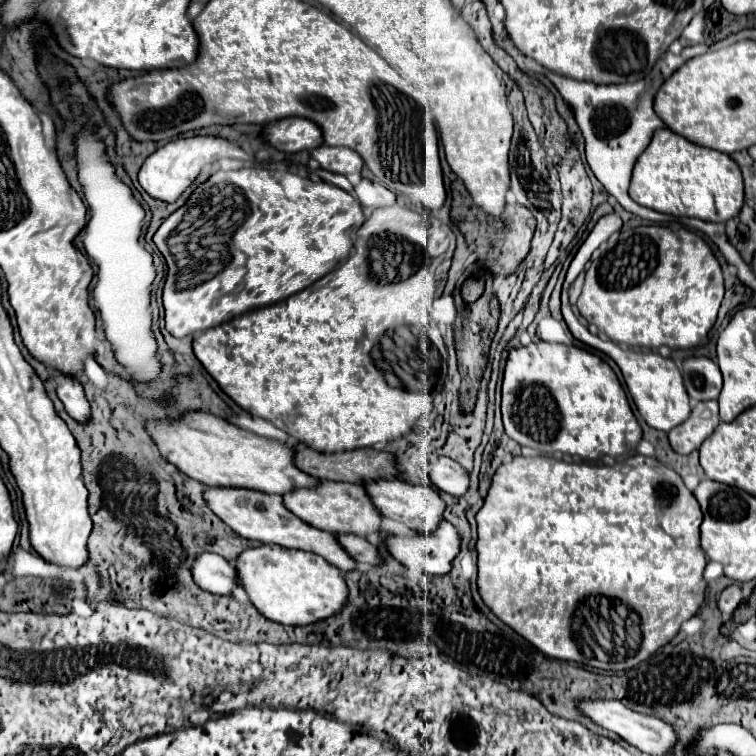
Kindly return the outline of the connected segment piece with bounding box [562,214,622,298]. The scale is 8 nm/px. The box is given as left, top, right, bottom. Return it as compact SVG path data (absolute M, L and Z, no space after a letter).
M618 214L602 216L602 218L596 222L596 226L592 228L592 232L588 234L588 238L586 238L584 244L580 246L578 254L574 256L574 260L572 260L570 268L568 268L568 274L566 274L566 280L564 280L564 288L562 288L562 298L568 298L568 296L566 296L568 284L574 282L574 278L584 270L584 264L590 260L592 252L594 252L602 242L606 242L612 232L616 232L616 230L620 230L620 228L622 228L622 220L620 220Z

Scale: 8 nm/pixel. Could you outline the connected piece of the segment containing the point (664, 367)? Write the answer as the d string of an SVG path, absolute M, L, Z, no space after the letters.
M568 300L562 302L562 314L564 314L564 320L566 320L566 324L576 340L580 340L582 344L586 344L594 350L608 354L618 364L618 368L622 370L624 382L628 386L628 392L630 392L640 416L646 420L646 424L650 428L668 432L668 430L676 428L678 424L682 424L690 416L690 398L688 398L686 388L682 384L682 374L670 358L662 358L658 354L658 349L633 348L624 342L612 342L610 339L602 339L600 336L590 334L588 328L582 326L578 322L578 318L572 314Z

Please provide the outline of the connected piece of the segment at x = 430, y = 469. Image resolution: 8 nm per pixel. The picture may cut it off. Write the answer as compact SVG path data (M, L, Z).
M440 456L436 462L426 466L426 474L434 488L448 492L452 496L462 496L468 490L468 474L454 460Z

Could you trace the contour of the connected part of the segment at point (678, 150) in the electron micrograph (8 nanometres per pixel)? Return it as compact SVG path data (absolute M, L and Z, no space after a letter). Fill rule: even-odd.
M668 128L654 132L650 146L638 156L630 182L630 198L656 212L692 216L706 222L726 222L738 214L744 200L740 168L728 154L696 146Z

